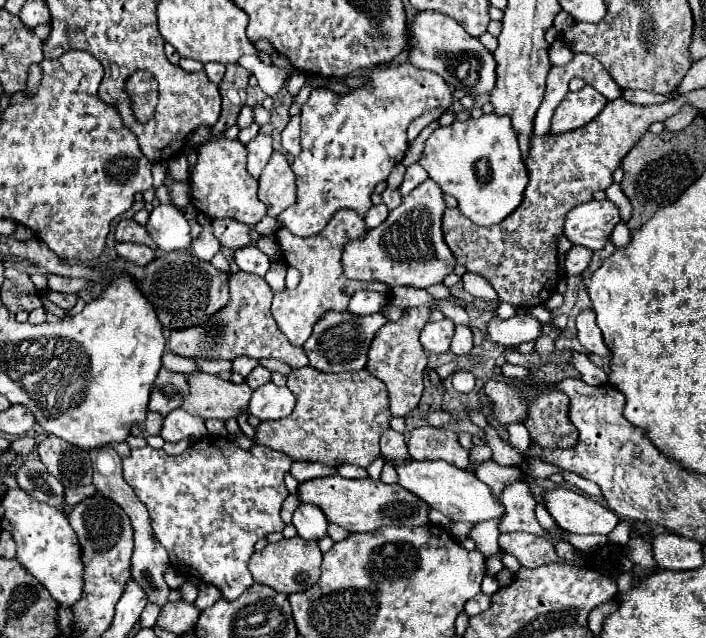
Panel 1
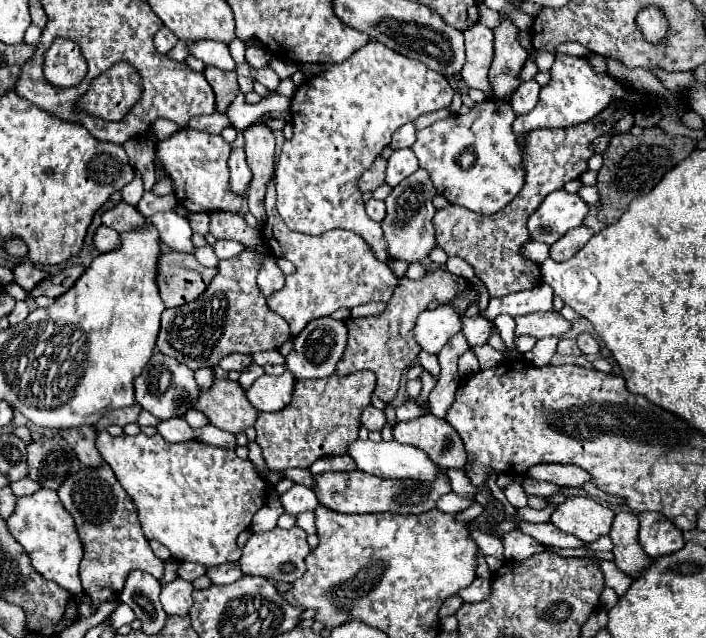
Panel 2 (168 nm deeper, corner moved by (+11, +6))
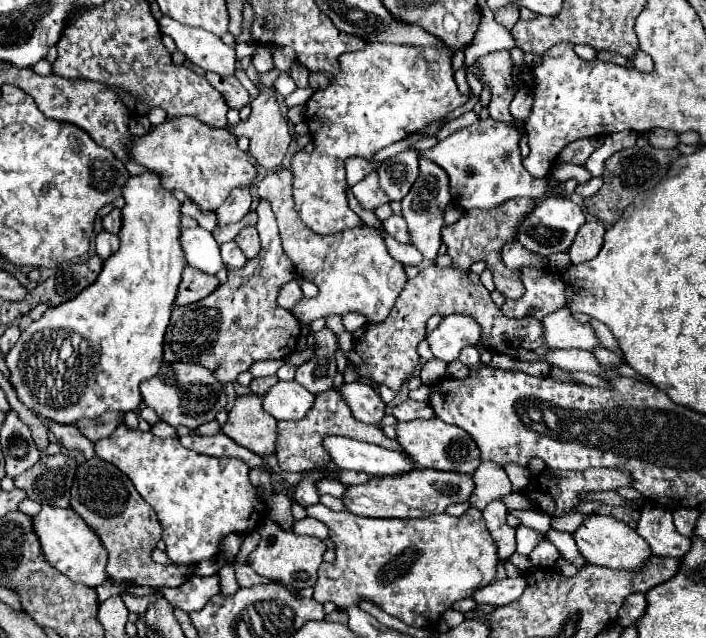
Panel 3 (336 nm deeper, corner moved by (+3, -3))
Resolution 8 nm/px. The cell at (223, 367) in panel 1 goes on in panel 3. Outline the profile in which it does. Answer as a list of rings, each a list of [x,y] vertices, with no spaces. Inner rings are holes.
[[[261,360],[261,362],[255,362],[249,372],[257,378],[257,376],[271,376],[277,372],[277,368],[283,366],[281,360]]]

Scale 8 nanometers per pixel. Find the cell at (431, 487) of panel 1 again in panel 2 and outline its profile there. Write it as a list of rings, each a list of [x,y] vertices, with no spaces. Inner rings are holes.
[[[353,441],[347,445],[347,455],[355,461],[357,469],[367,471],[371,475],[383,477],[383,479],[423,479],[423,481],[433,481],[433,477],[439,473],[439,467],[433,465],[433,461],[429,461],[429,457],[425,457],[425,453],[421,453],[421,449],[413,447],[413,445],[401,445],[397,441]]]

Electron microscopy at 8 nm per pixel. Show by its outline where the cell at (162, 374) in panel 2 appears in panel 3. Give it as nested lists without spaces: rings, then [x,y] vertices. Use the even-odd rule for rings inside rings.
[[[163,362],[159,372],[141,384],[141,396],[145,406],[153,408],[157,416],[169,426],[187,426],[197,428],[209,420],[215,420],[215,414],[225,408],[225,394],[221,382],[203,366],[197,364],[167,364]]]

